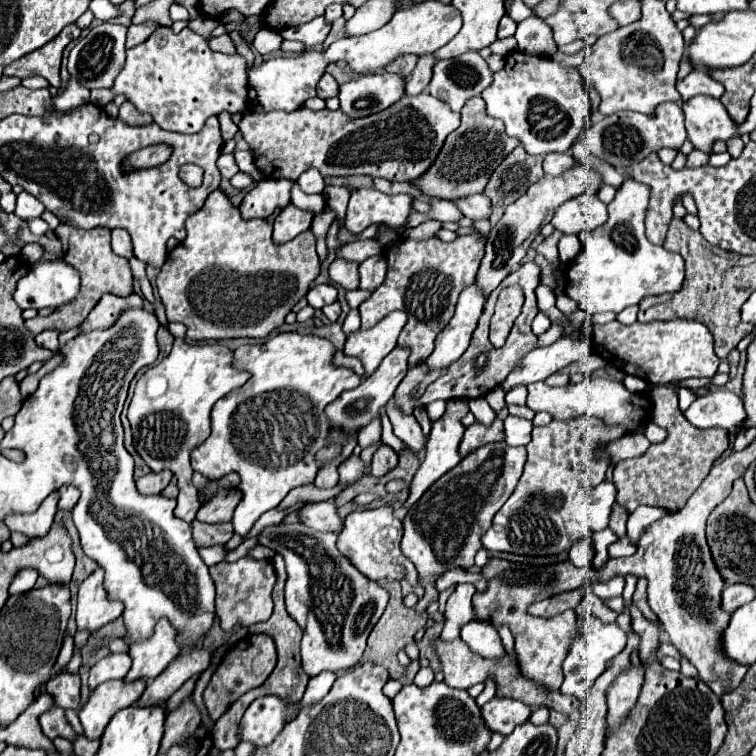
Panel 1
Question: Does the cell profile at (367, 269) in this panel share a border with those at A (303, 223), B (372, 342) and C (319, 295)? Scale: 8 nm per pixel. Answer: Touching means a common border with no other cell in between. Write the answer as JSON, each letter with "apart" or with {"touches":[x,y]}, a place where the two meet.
{"A":"apart","B":"apart","C":"apart"}

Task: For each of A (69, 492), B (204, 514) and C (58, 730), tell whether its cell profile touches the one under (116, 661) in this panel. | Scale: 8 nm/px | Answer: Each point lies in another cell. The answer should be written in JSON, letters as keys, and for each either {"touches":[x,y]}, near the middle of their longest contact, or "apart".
{"A":"apart","B":"apart","C":"apart"}

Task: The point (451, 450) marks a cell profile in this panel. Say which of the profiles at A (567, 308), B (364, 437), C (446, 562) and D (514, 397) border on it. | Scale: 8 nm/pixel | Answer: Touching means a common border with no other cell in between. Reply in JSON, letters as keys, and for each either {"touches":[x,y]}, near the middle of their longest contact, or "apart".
{"A":"apart","B":"apart","C":{"touches":[434,482]},"D":"apart"}

